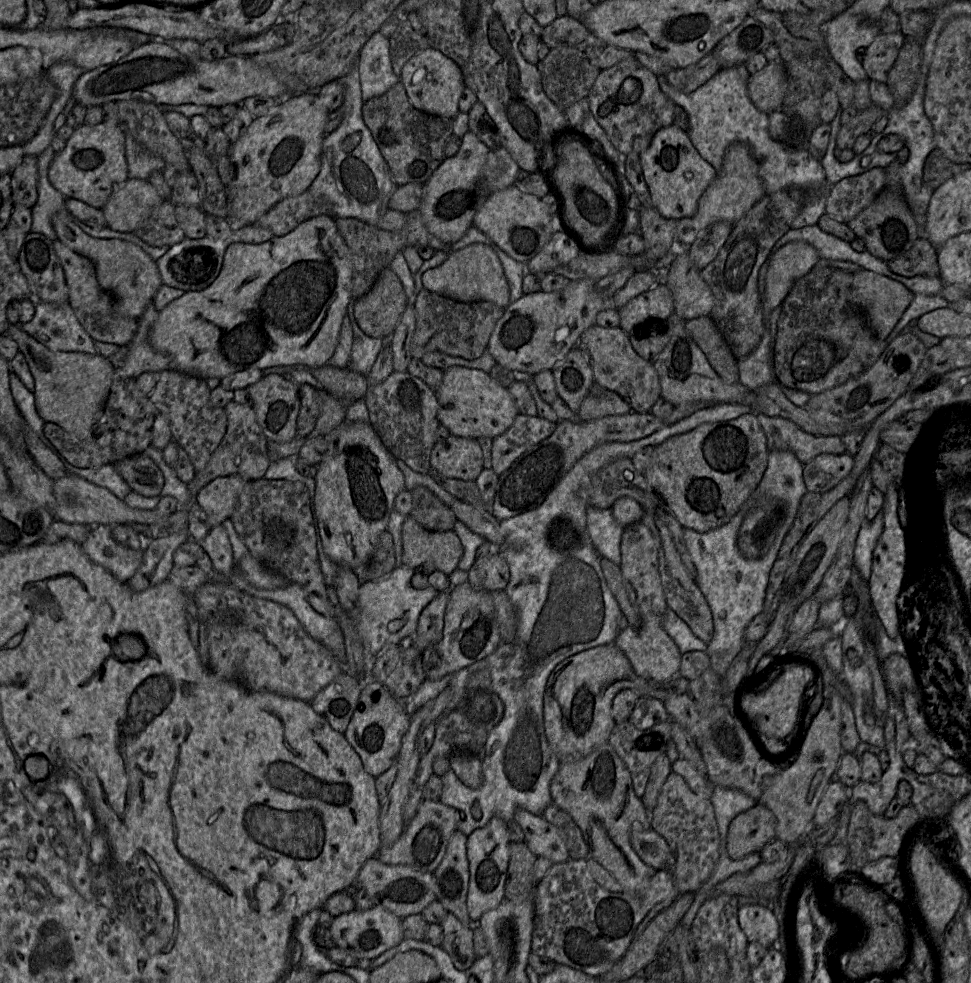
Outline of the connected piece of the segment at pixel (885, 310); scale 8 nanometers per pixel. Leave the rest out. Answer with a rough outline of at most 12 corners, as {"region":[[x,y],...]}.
{"region":[[850,261],[814,267],[853,273],[852,302],[879,340],[914,298],[902,283]]}

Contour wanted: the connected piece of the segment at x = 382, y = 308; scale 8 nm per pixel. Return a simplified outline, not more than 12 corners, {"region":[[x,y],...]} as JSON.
{"region":[[385,268],[355,300],[365,335],[389,338],[408,304]]}

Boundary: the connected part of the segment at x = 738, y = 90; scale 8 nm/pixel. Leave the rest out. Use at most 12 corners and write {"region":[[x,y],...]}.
{"region":[[736,66],[690,94],[664,75],[687,112],[687,134],[717,173],[727,147],[747,144],[759,166],[787,153],[770,137]]}

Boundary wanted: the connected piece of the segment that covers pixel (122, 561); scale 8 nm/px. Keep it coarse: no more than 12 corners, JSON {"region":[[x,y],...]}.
{"region":[[94,526],[81,544],[88,558],[127,583],[143,549],[117,543]]}

